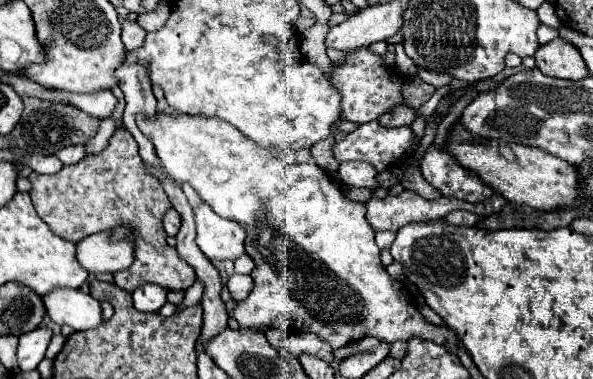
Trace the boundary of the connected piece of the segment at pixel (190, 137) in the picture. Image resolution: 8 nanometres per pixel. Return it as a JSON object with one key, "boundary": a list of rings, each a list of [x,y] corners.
{"boundary":[[[157,114],[157,118],[145,118],[145,116],[139,116],[139,128],[143,130],[143,134],[155,144],[155,152],[157,156],[161,158],[165,170],[181,184],[181,182],[189,182],[197,194],[221,216],[221,218],[229,218],[229,220],[235,220],[239,222],[245,232],[247,232],[247,238],[245,238],[245,252],[255,260],[257,268],[255,272],[251,272],[251,278],[255,282],[255,288],[251,292],[251,296],[243,302],[239,302],[235,306],[235,310],[231,312],[231,318],[235,318],[239,322],[239,326],[243,328],[249,328],[249,326],[255,326],[255,328],[271,328],[271,326],[277,326],[277,328],[285,328],[285,316],[287,320],[291,320],[291,324],[299,330],[299,332],[315,332],[319,334],[323,340],[327,340],[329,344],[333,344],[333,348],[341,348],[353,340],[361,340],[365,336],[375,336],[379,340],[385,340],[385,342],[395,342],[395,340],[409,340],[409,338],[423,338],[423,340],[433,340],[435,344],[445,344],[445,346],[457,346],[459,344],[459,338],[445,326],[433,326],[429,324],[421,312],[417,310],[411,294],[407,288],[403,288],[401,282],[397,280],[391,280],[391,276],[387,274],[387,270],[381,266],[381,260],[379,260],[379,248],[375,244],[375,232],[371,232],[371,226],[367,224],[365,220],[365,204],[361,202],[353,202],[349,200],[345,194],[343,194],[343,188],[333,182],[329,178],[329,174],[319,168],[311,156],[309,150],[287,150],[285,156],[279,156],[271,150],[265,150],[261,146],[257,146],[253,140],[249,140],[247,136],[243,136],[237,128],[233,128],[231,124],[223,122],[223,120],[211,120],[211,118],[203,118],[203,116],[167,116],[167,114]]]}

